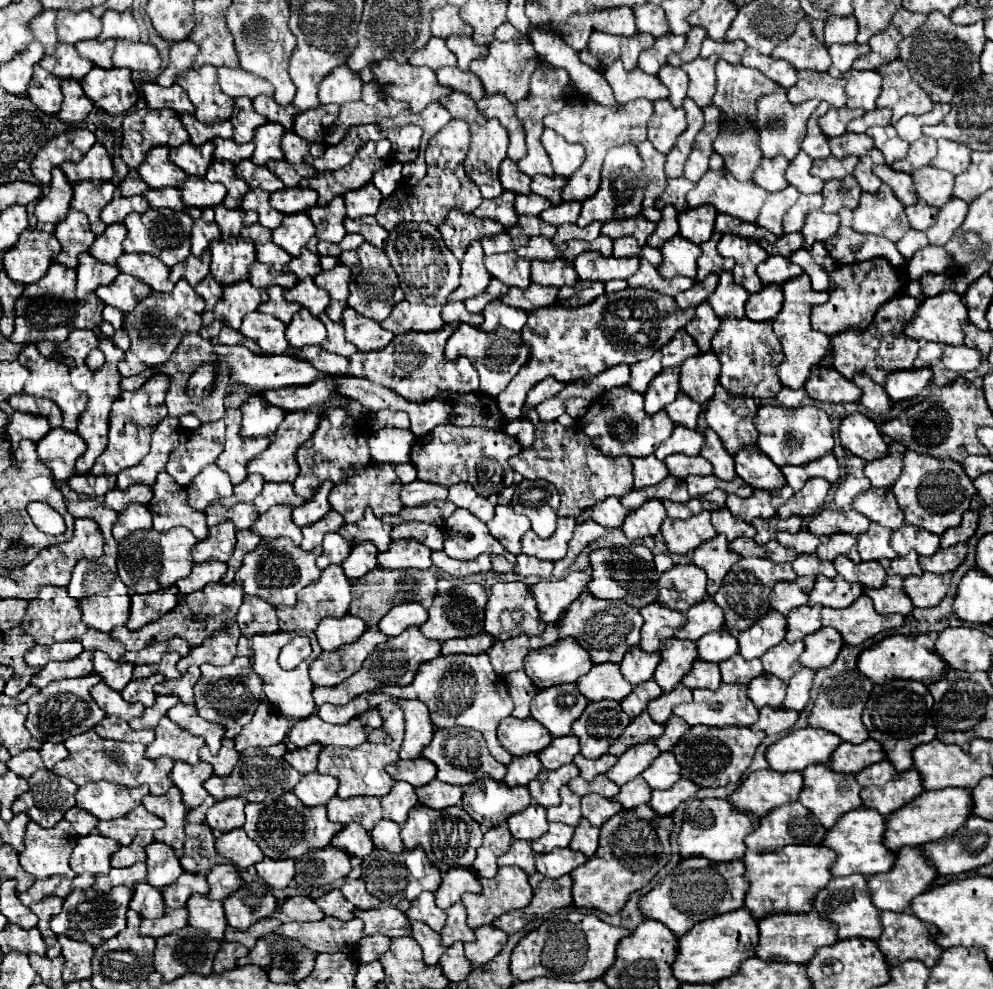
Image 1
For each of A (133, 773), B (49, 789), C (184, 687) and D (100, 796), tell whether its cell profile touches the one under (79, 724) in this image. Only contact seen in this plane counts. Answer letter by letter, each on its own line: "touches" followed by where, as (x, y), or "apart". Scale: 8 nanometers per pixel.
A: touches (77, 734)
B: apart
C: apart
D: apart

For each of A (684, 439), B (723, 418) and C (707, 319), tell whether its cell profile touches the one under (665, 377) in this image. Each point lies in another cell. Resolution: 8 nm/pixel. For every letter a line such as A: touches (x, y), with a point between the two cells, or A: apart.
A: apart
B: apart
C: apart

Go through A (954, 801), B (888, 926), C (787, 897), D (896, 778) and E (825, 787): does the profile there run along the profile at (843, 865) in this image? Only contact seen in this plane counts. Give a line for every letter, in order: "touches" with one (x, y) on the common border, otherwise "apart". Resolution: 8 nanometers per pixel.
A: touches (883, 841)
B: apart
C: touches (833, 861)
D: touches (875, 810)
E: touches (843, 814)

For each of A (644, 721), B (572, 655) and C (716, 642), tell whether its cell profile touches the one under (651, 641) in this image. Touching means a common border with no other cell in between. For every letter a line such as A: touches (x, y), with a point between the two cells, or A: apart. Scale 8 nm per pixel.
A: apart
B: apart
C: apart

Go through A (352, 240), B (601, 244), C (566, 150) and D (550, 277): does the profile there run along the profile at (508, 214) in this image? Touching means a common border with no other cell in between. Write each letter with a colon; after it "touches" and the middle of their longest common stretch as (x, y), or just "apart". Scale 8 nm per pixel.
A: apart
B: apart
C: apart
D: apart

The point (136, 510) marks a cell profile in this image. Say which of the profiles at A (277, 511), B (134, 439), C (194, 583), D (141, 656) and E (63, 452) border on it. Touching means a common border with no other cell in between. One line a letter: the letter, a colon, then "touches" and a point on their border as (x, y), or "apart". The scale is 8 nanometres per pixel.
A: apart
B: apart
C: apart
D: apart
E: apart

